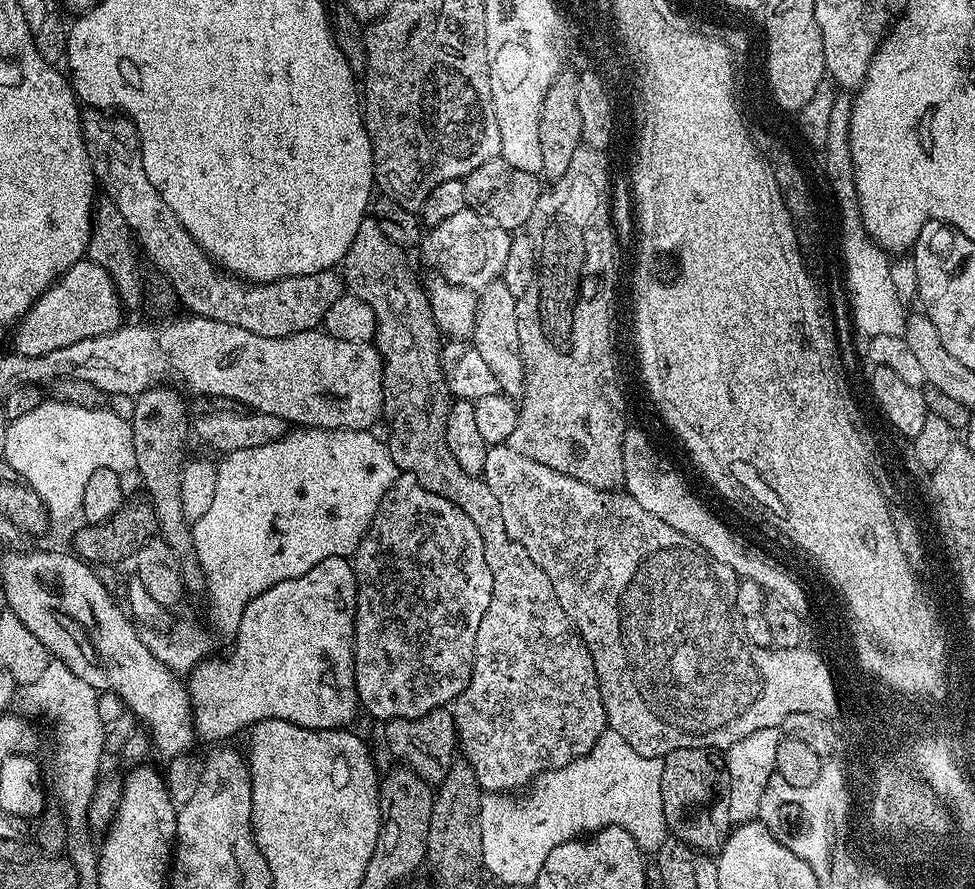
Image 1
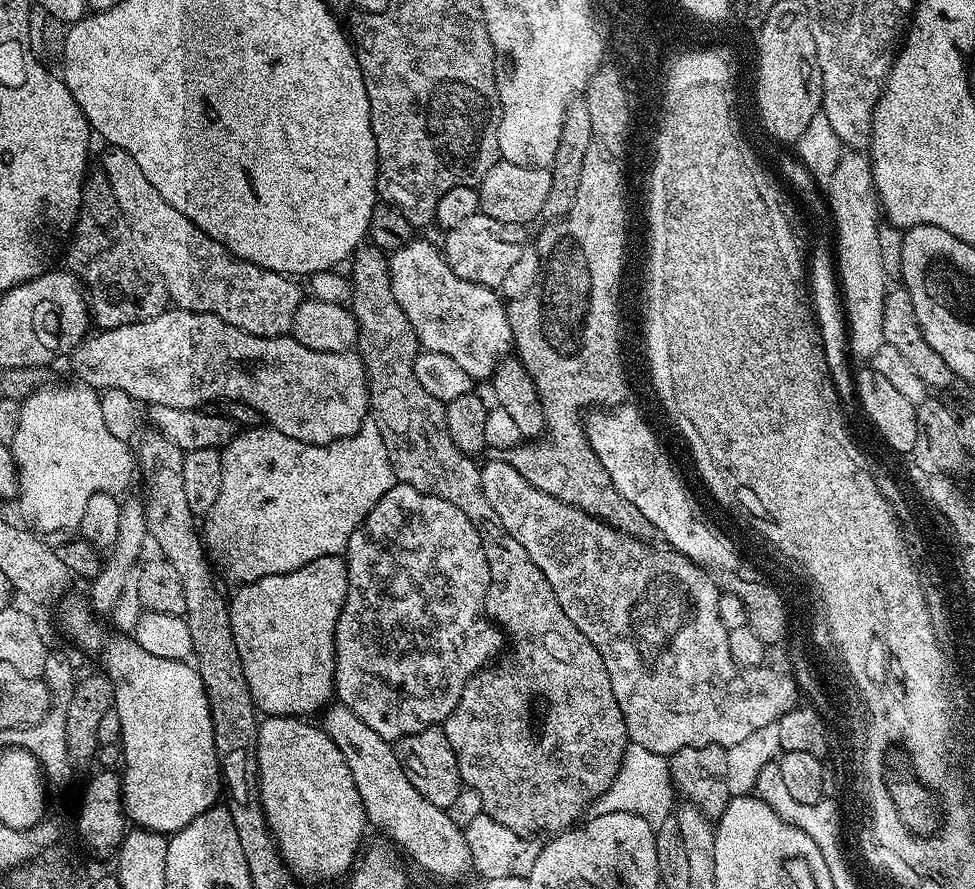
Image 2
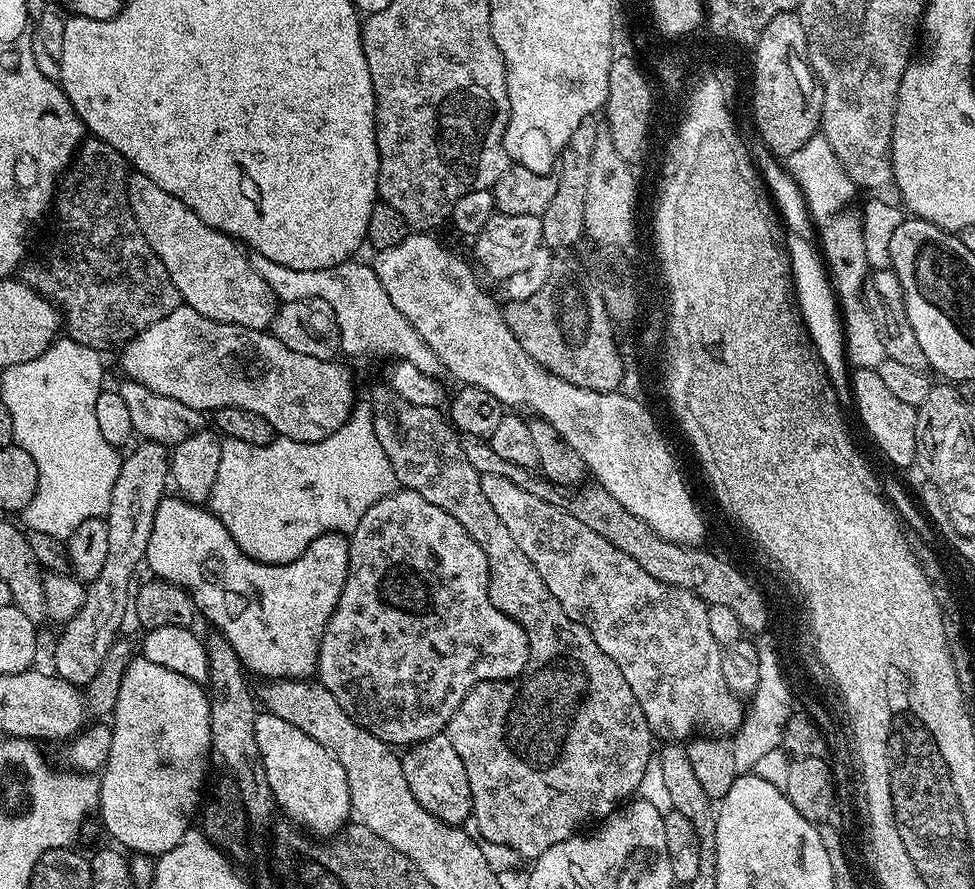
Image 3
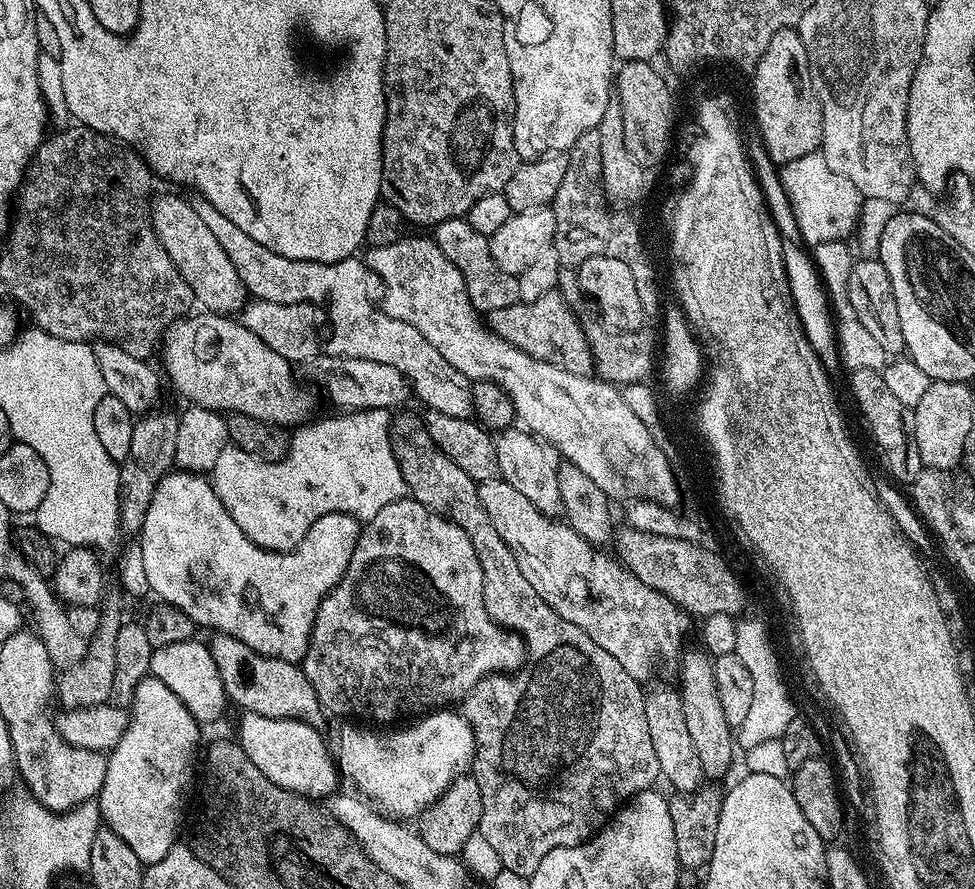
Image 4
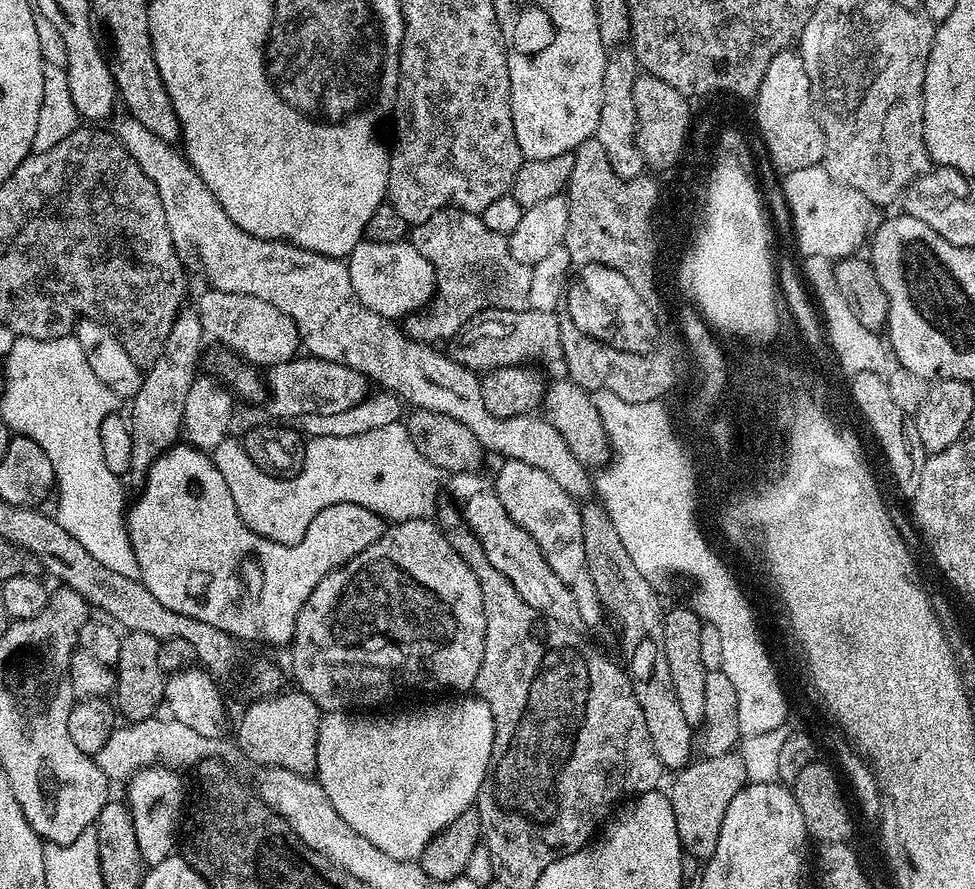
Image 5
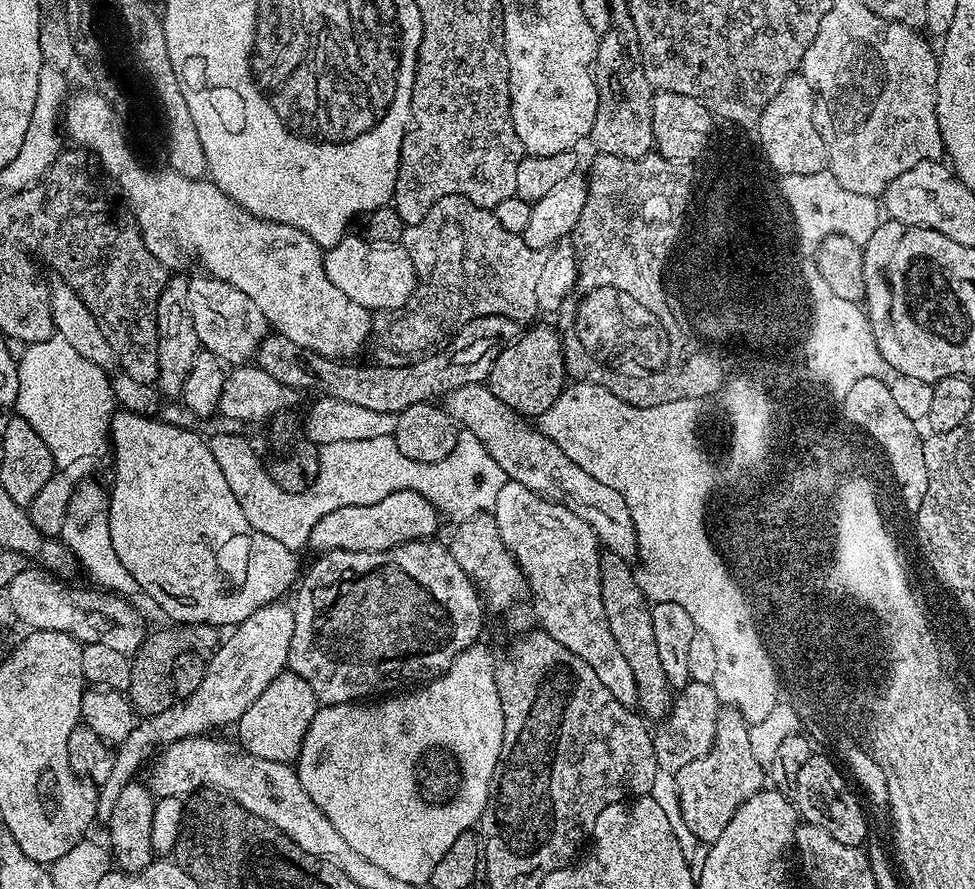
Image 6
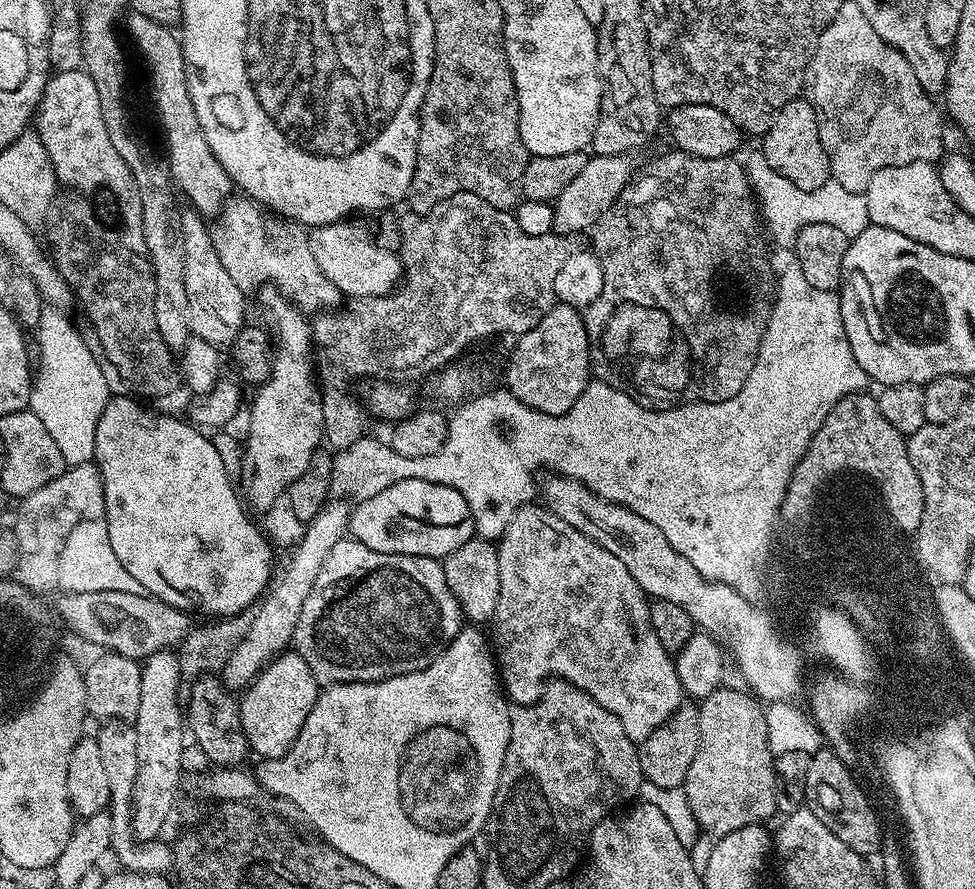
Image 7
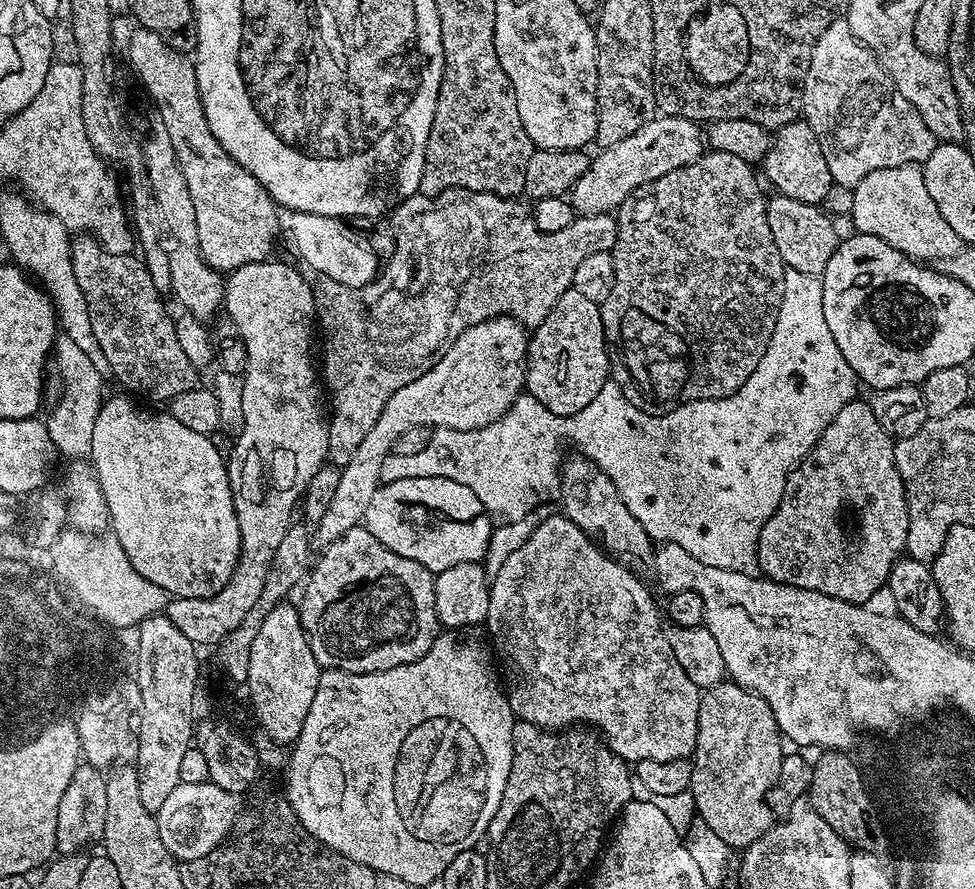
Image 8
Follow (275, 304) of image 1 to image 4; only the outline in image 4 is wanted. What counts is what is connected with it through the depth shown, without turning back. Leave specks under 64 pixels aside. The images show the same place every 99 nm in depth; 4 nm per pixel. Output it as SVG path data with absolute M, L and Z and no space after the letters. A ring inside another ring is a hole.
M159 196L152 200L152 225L178 274L182 274L186 286L190 286L193 301L212 314L232 316L239 313L250 293L244 287L242 278L238 278L234 262L230 262L226 250L222 250L218 238L214 238L210 226L198 218L195 203L180 196Z

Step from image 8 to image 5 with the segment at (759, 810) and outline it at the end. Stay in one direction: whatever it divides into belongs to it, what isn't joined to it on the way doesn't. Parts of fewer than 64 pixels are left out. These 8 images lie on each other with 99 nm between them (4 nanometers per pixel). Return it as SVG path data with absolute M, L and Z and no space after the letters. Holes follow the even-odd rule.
M736 750L696 758L679 769L675 776L670 799L680 847L689 857L697 856L700 862L707 862L718 846L718 834L722 834L722 818L726 818L726 809L730 807L730 802L734 802L734 794L741 792L749 783L742 758Z

